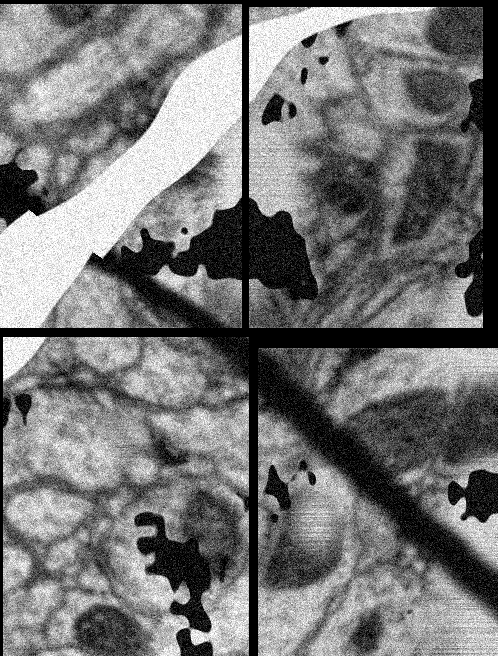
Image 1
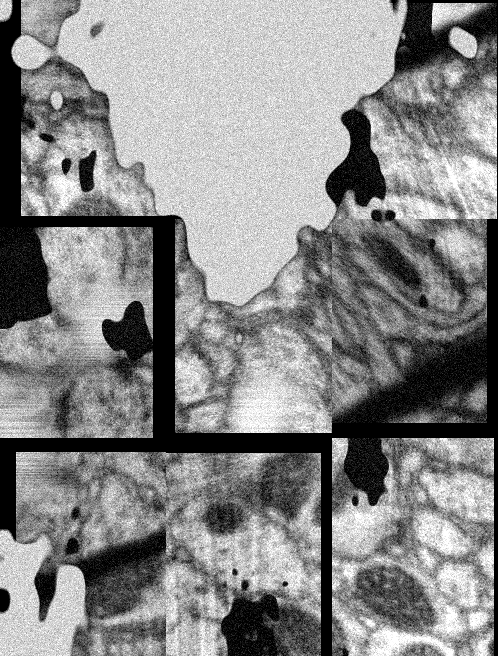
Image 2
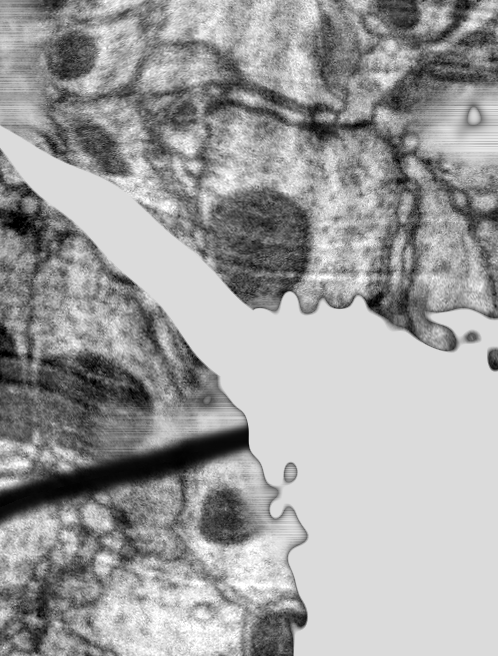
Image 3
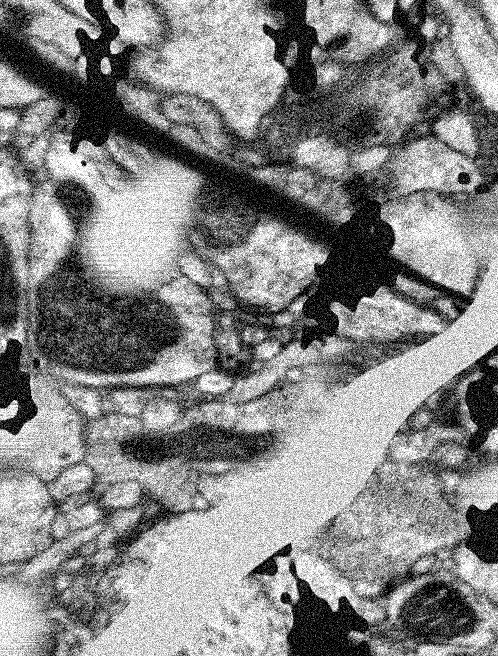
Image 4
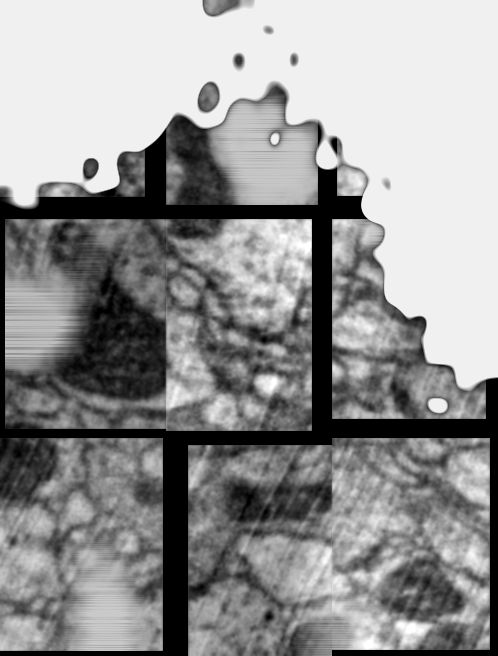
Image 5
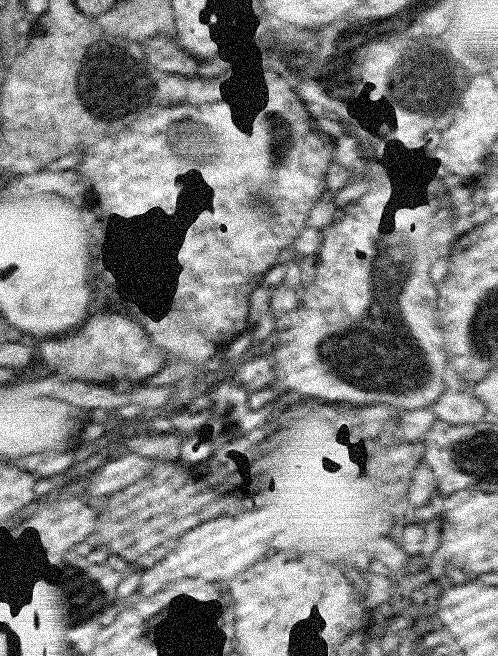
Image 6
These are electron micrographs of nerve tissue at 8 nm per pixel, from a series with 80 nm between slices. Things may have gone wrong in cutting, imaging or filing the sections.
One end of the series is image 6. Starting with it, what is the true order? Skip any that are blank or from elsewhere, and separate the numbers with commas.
6, 5, 4, 2, 3, 1

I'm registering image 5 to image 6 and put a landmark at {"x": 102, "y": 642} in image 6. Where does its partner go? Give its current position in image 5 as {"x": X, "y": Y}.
{"x": 389, "y": 637}

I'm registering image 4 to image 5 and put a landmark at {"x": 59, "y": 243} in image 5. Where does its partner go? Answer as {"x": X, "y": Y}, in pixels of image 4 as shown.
{"x": 68, "y": 190}

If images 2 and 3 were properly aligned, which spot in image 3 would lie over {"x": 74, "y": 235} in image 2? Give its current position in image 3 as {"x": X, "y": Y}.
{"x": 441, "y": 253}

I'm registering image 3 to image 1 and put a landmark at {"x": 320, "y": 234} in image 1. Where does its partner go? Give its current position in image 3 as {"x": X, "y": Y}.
{"x": 204, "y": 159}

